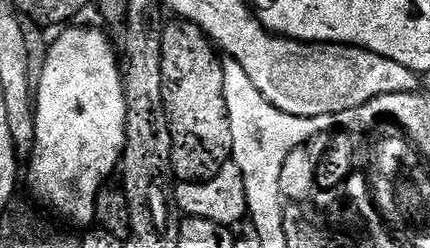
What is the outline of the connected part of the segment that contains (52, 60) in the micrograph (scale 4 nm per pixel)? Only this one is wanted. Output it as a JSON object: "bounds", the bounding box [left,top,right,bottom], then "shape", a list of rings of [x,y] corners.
{"bounds":[27,26,128,229],"shape":[[[76,26],[59,32],[61,35],[53,41],[40,75],[38,71],[38,86],[34,91],[36,142],[27,164],[28,183],[50,210],[77,223],[80,229],[88,229],[96,223],[96,194],[105,186],[107,179],[104,178],[119,168],[124,154],[128,106],[117,48],[116,51],[112,48],[111,41],[102,32]]]}

